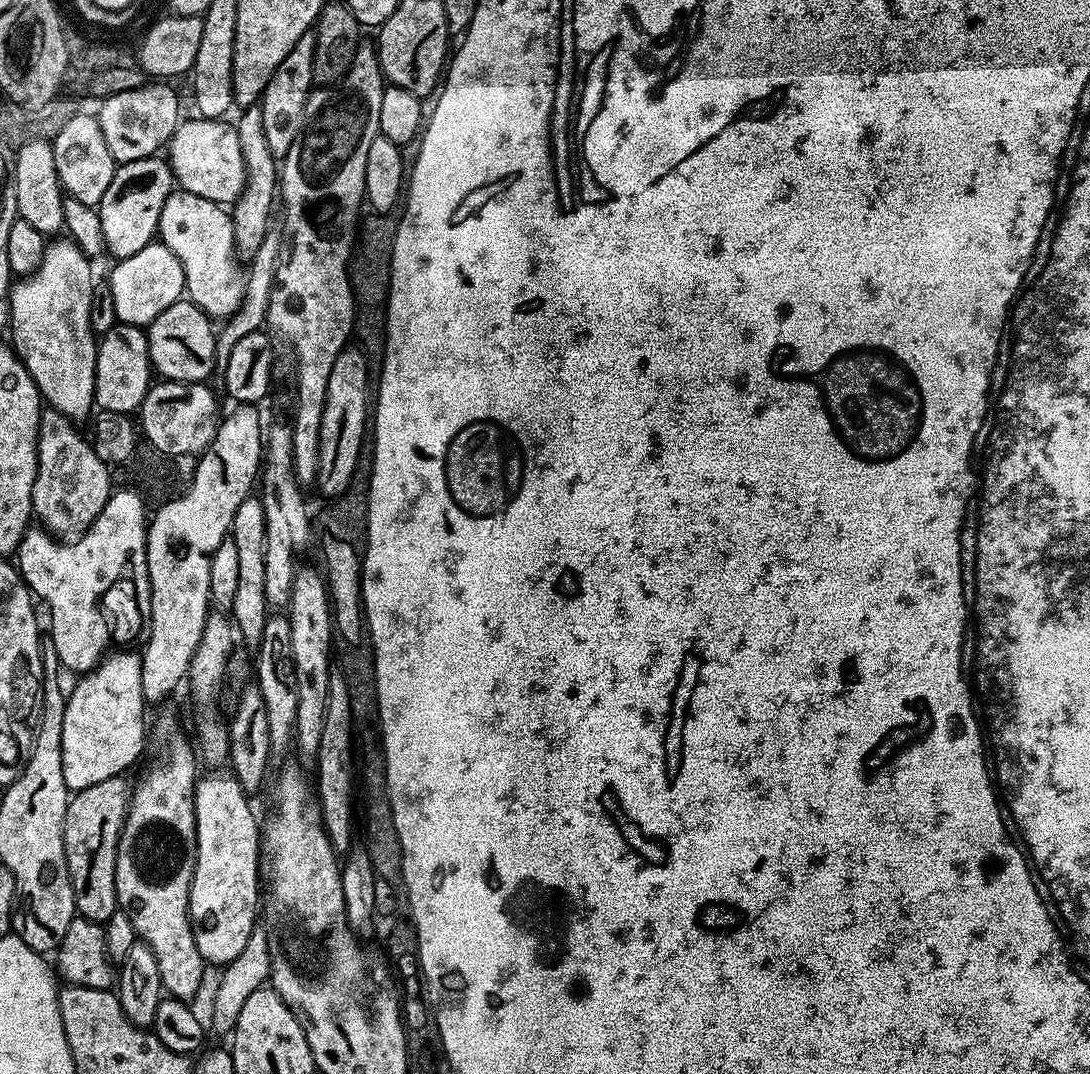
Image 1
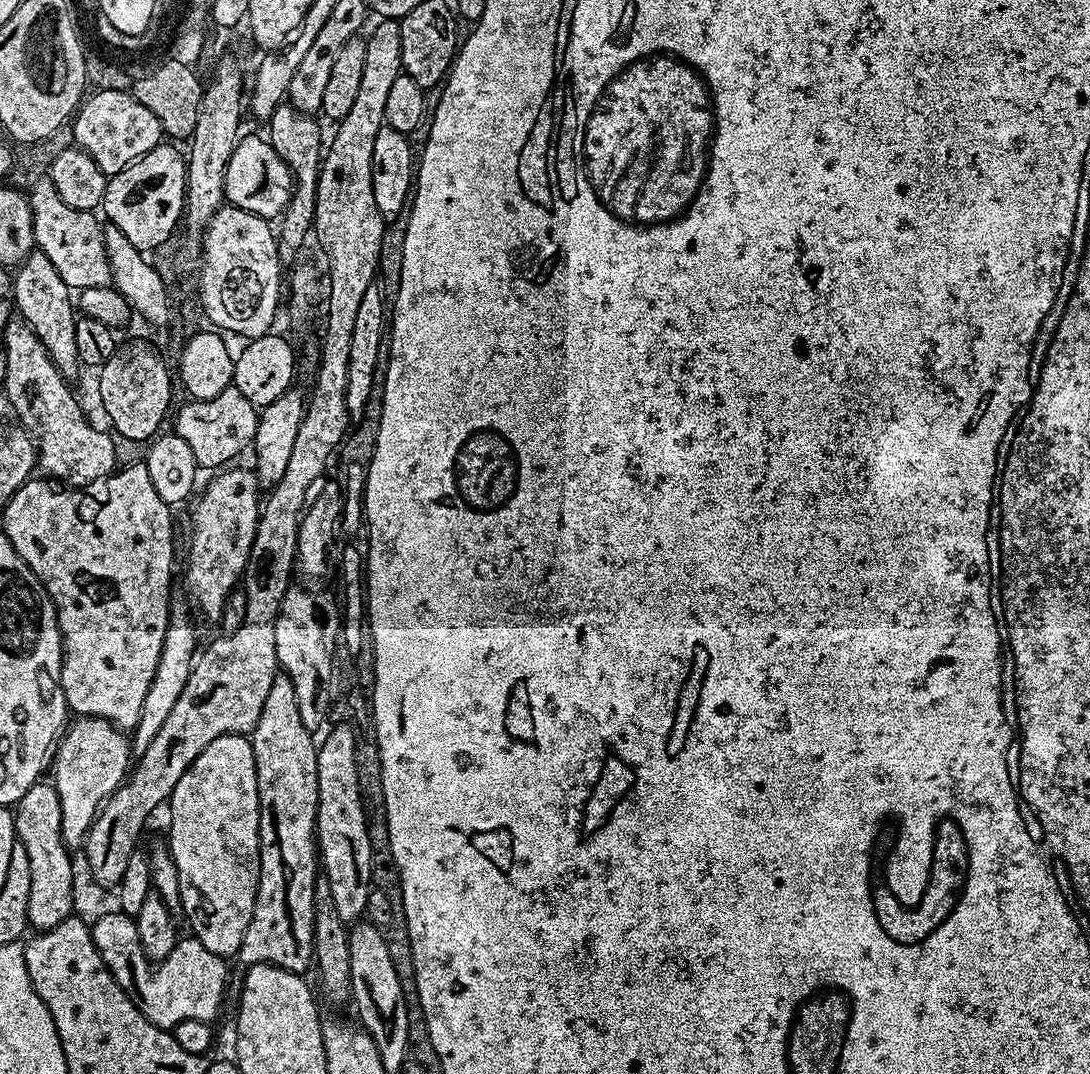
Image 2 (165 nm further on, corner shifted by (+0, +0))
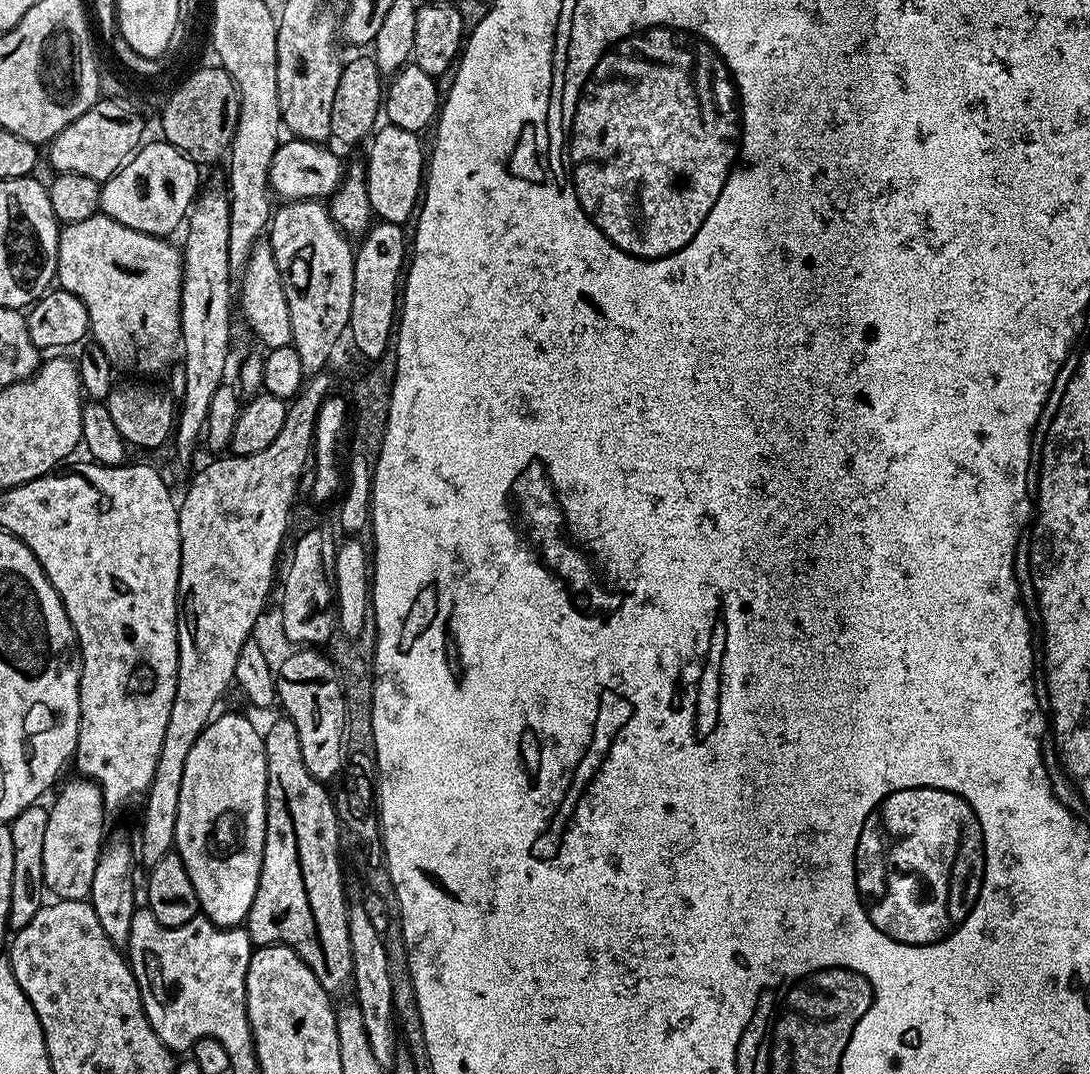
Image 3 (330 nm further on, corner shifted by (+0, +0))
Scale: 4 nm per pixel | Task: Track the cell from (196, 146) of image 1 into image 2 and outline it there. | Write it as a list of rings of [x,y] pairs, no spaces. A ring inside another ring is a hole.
[[[241,135],[236,148],[230,154],[230,162],[226,166],[224,179],[224,199],[229,204],[242,210],[250,210],[250,214],[258,214],[269,222],[275,221],[283,214],[285,206],[292,197],[293,178],[286,162],[278,158],[276,151],[263,135]]]

